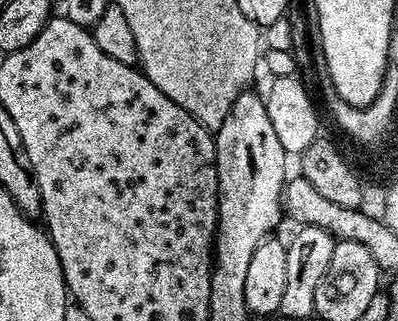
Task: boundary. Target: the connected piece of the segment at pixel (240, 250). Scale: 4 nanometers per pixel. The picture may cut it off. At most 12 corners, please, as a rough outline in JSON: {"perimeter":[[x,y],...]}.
{"perimeter":[[262,93],[215,130],[218,269],[283,220],[287,154]]}

